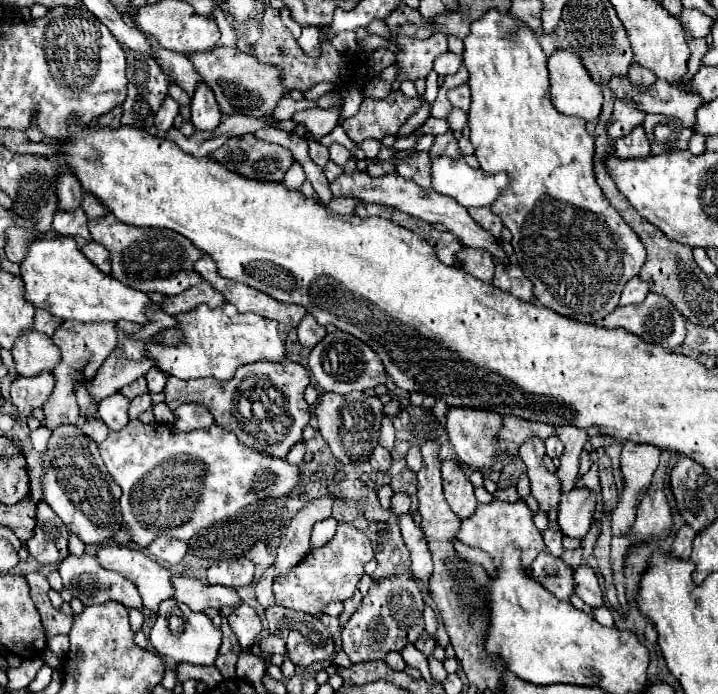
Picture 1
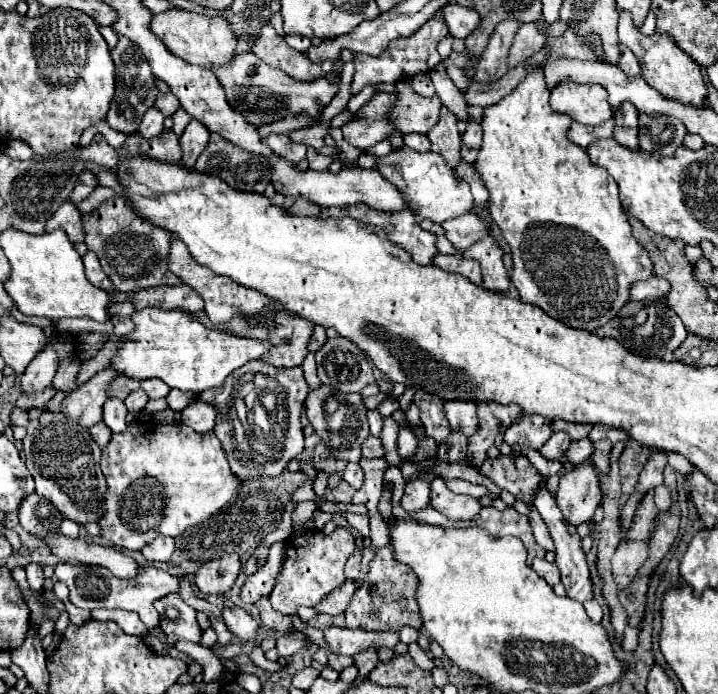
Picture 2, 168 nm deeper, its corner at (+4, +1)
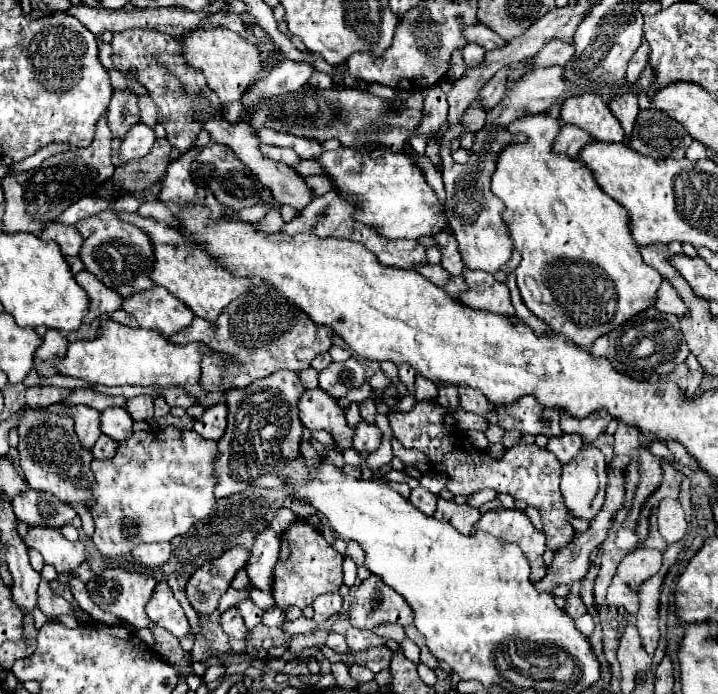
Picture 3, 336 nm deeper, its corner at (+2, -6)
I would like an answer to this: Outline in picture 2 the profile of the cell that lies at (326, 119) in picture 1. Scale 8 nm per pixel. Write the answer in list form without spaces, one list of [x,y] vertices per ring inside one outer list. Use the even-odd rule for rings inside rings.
[[[436,11],[436,15],[424,23],[424,27],[420,27],[416,33],[412,33],[410,37],[404,39],[396,39],[388,45],[388,49],[384,49],[384,53],[380,53],[378,57],[372,55],[354,55],[354,81],[352,81],[352,91],[358,93],[364,85],[378,85],[378,83],[398,83],[406,77],[414,77],[418,73],[430,73],[438,63],[440,63],[440,55],[436,51],[438,43],[448,37],[448,27],[442,19],[442,11]]]

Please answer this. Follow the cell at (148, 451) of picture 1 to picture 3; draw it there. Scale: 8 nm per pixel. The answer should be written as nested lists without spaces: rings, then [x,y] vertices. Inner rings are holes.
[[[164,428],[158,432],[134,432],[128,440],[118,444],[118,450],[114,458],[106,460],[94,460],[92,472],[96,478],[94,488],[94,506],[90,506],[90,512],[94,516],[96,532],[92,536],[92,542],[96,548],[110,558],[128,556],[134,546],[142,542],[172,542],[176,536],[184,536],[190,532],[192,526],[202,522],[206,516],[210,516],[216,508],[216,496],[214,486],[218,484],[214,474],[214,458],[216,458],[216,442],[198,438],[194,430],[180,430],[180,428]]]

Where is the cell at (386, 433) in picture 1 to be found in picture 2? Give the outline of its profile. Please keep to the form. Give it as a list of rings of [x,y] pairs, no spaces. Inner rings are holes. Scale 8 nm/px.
[[[374,409],[374,411],[368,411],[368,423],[370,423],[370,433],[372,435],[380,435],[380,431],[382,431],[382,415]]]

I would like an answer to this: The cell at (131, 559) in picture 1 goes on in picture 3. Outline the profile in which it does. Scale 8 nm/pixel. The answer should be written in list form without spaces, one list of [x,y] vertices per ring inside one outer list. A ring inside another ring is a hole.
[[[32,526],[26,536],[26,544],[36,548],[44,556],[44,562],[52,564],[60,574],[70,574],[86,562],[82,542],[68,542],[60,530],[54,528]]]

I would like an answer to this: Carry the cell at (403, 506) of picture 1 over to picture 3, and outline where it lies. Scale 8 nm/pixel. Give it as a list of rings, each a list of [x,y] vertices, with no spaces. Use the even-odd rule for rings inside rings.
[[[416,486],[416,488],[412,490],[410,502],[412,502],[416,508],[420,508],[426,516],[432,516],[434,510],[436,510],[436,496],[434,496],[432,492],[428,492],[426,488],[422,488],[422,486]]]

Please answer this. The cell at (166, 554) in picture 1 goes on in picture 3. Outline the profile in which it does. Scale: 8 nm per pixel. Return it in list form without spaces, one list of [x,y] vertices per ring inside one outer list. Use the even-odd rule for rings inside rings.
[[[162,542],[162,544],[138,544],[132,552],[132,556],[148,566],[148,568],[156,568],[156,566],[162,566],[172,554],[172,546],[168,542]]]

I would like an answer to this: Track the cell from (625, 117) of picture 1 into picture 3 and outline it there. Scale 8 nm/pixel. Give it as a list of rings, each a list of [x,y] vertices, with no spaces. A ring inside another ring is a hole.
[[[564,124],[562,132],[558,134],[558,140],[554,142],[554,152],[564,152],[572,158],[580,156],[580,150],[590,144],[592,140],[596,140],[594,136],[590,136],[586,130],[572,126],[572,124]]]

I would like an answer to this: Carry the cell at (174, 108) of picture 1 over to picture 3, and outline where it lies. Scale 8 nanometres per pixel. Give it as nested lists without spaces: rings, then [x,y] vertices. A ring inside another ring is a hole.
[[[134,124],[134,128],[130,128],[130,132],[126,134],[124,142],[122,142],[122,152],[120,152],[120,162],[128,162],[128,160],[136,160],[142,158],[150,152],[150,148],[156,142],[156,134],[148,124]]]

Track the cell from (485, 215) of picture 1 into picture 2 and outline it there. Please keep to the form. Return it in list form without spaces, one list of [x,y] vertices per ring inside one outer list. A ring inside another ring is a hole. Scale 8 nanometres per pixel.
[[[464,213],[456,219],[450,219],[450,221],[442,223],[442,227],[446,231],[446,239],[456,247],[458,253],[466,251],[470,245],[474,245],[486,233],[484,221],[472,213]]]

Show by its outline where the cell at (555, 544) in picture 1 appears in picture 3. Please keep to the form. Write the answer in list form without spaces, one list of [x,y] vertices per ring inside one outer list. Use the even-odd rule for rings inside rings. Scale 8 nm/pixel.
[[[416,402],[410,412],[400,412],[400,410],[388,412],[388,420],[394,430],[394,438],[402,446],[422,450],[430,458],[434,470],[450,478],[448,490],[452,494],[470,496],[482,488],[506,492],[514,500],[524,500],[528,506],[534,506],[540,510],[542,524],[544,524],[542,532],[546,536],[546,546],[552,552],[570,544],[574,536],[574,528],[568,522],[570,512],[562,504],[562,494],[558,488],[560,474],[562,474],[562,462],[550,456],[546,448],[540,448],[536,444],[526,444],[522,440],[518,440],[510,450],[506,450],[502,460],[492,460],[484,450],[478,450],[470,442],[464,442],[460,430],[442,428],[442,418],[446,412],[448,410],[442,406],[436,406],[430,402]]]

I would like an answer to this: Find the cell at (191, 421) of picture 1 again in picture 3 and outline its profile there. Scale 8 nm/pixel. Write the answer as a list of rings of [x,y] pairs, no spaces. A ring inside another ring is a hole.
[[[220,402],[204,410],[200,418],[194,422],[194,432],[198,432],[206,440],[218,440],[226,430],[226,404]]]

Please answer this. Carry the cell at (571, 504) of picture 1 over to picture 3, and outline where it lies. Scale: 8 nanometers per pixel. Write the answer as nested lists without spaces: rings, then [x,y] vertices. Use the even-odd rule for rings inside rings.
[[[586,446],[574,460],[562,468],[560,492],[566,508],[584,520],[592,520],[604,504],[604,496],[598,492],[604,486],[604,478],[598,466],[604,464],[604,456],[598,448]]]

